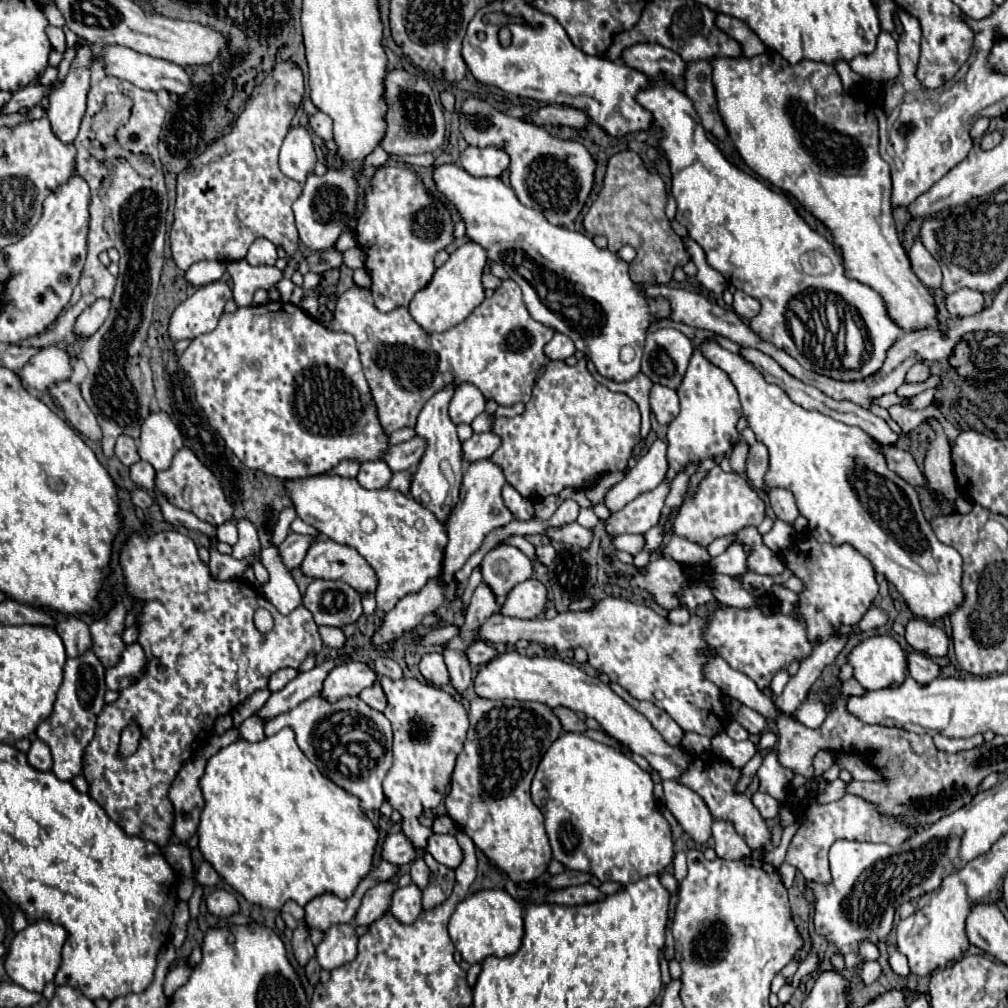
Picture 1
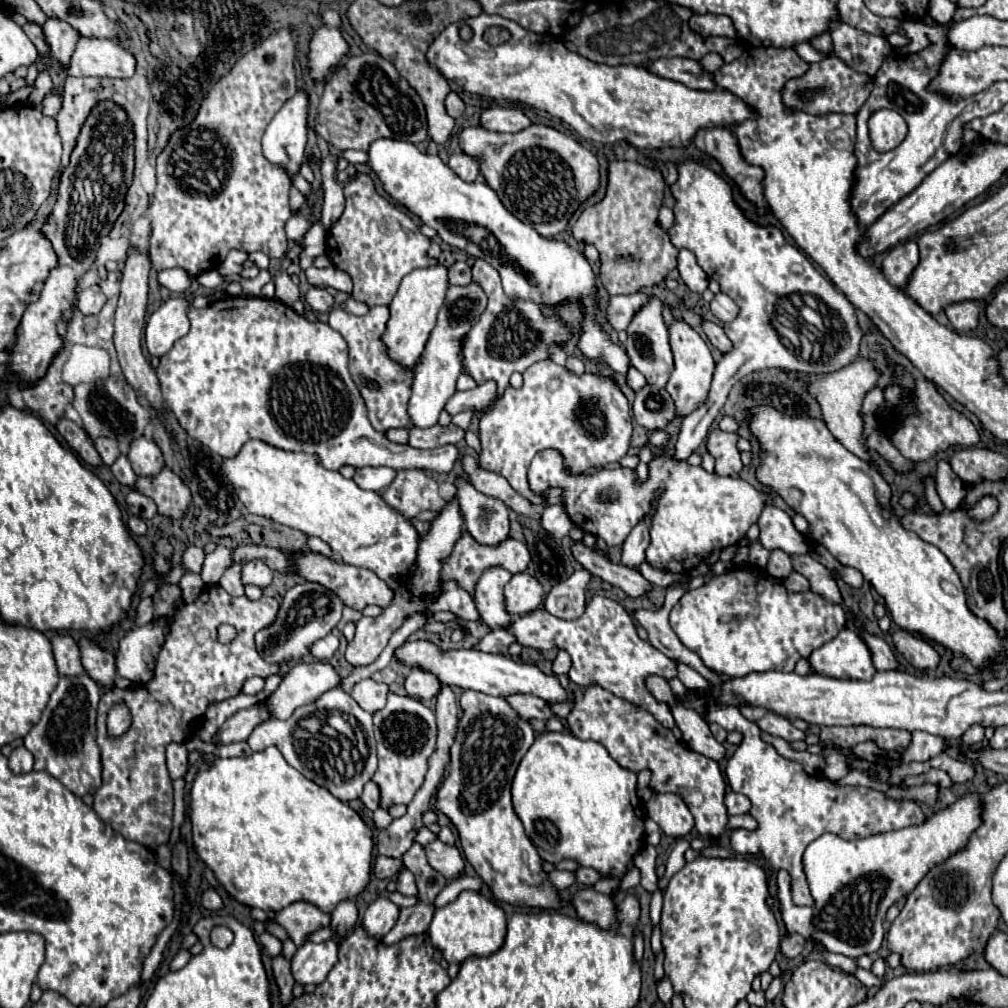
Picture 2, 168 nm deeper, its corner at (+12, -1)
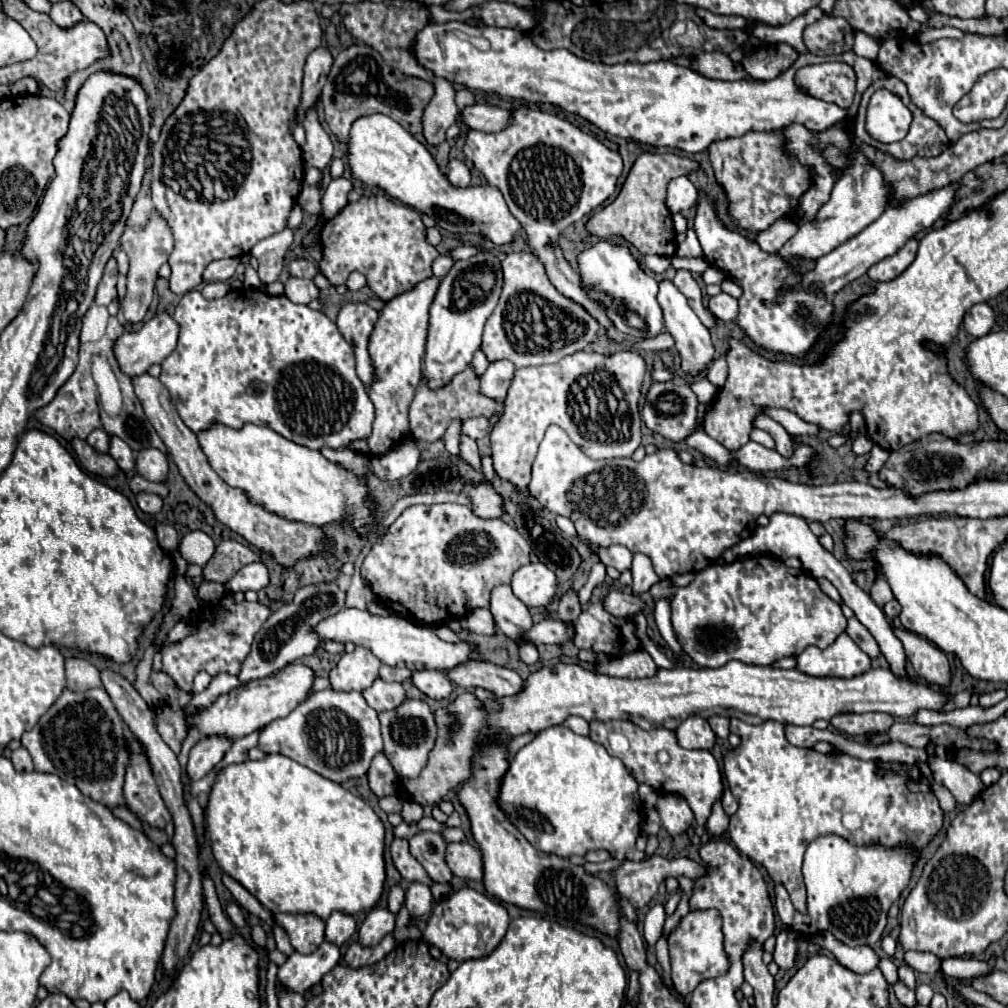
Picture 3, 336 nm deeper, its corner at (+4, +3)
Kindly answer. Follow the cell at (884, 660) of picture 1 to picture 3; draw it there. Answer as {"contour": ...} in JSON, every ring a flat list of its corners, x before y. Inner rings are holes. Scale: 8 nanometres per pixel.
{"contour":[[840,633,838,639,822,651,816,647,806,647,796,657,796,669,812,677,856,677,870,669,870,657,846,633]]}

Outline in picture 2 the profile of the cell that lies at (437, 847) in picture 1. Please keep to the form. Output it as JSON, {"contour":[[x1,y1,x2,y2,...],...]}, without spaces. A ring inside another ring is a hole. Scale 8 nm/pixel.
{"contour":[[434,839,426,847,426,857,432,869,442,873,446,879,454,879,464,869,464,859,456,847,450,847,442,843,440,839]]}

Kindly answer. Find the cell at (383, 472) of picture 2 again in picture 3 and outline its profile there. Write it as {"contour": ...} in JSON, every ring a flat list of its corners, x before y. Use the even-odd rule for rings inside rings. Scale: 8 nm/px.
{"contour":[[408,439,400,445,396,445,396,449,390,449,388,453,374,457,372,459,372,471,378,479,402,479,408,473,412,473,416,469,420,461,420,449,418,449,418,441,416,439]]}

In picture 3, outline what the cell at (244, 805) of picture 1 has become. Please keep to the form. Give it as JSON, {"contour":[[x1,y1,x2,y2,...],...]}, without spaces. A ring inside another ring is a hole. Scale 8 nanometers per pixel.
{"contour":[[266,755,262,761,244,761,222,769,210,791,206,821,212,853,220,869,246,887,272,913,310,913,322,921,334,911,358,917,370,911,382,897,386,867,380,817,340,783,288,757]]}

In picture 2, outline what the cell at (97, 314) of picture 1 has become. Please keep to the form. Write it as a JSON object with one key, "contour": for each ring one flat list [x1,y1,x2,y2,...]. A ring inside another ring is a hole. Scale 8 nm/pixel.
{"contour":[[86,289,78,299,78,309,84,315,96,315,106,303,106,297,100,289]]}

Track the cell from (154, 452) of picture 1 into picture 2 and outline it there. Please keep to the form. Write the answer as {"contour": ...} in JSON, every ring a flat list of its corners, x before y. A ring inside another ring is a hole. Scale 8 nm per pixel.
{"contour":[[144,435,130,443,128,459,138,475,156,475,164,467,160,447,152,439,146,439]]}

